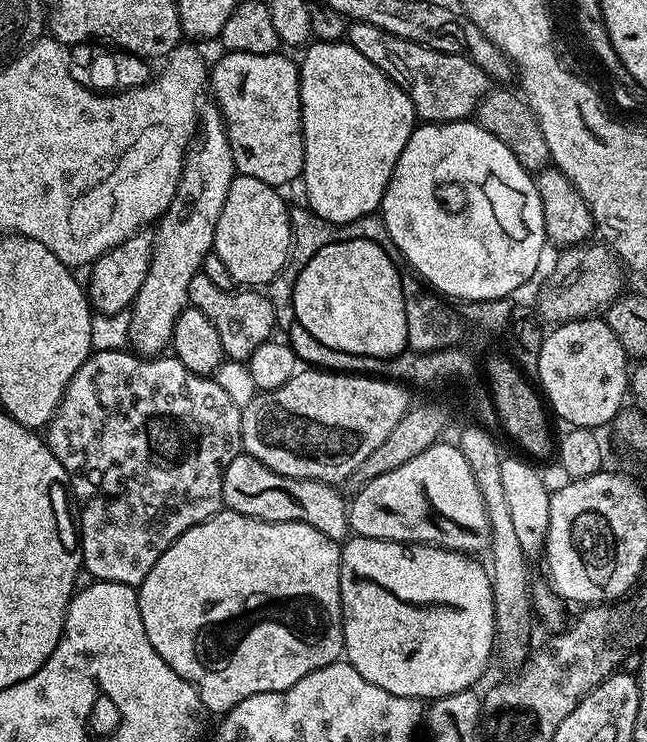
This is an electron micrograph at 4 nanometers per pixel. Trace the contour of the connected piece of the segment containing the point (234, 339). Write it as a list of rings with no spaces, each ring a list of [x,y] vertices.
[[[197,272],[194,278],[190,278],[190,290],[188,291],[189,305],[198,310],[202,310],[202,314],[206,314],[206,318],[210,318],[210,322],[214,322],[214,330],[218,330],[218,338],[222,338],[222,350],[225,357],[230,360],[239,360],[246,362],[254,354],[254,350],[258,350],[258,346],[262,346],[267,340],[273,339],[276,328],[276,312],[272,309],[272,304],[263,296],[260,290],[233,290],[227,292],[214,286],[214,282],[210,282],[210,278],[206,278],[204,272]]]

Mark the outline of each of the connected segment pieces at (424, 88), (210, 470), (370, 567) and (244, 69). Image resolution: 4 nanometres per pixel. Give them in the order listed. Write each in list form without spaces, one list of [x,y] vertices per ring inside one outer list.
[[[352,22],[346,28],[347,43],[358,50],[374,66],[378,66],[407,92],[417,117],[424,122],[447,124],[449,120],[467,120],[475,113],[480,99],[490,91],[488,75],[474,62],[458,54],[442,54],[414,42],[406,42],[394,34],[378,30],[378,26]]]
[[[128,350],[118,352],[98,352],[93,351],[86,362],[82,362],[82,366],[74,374],[74,378],[68,383],[68,388],[64,392],[62,402],[56,407],[56,413],[52,415],[52,421],[46,425],[46,443],[48,449],[54,454],[54,458],[58,458],[58,462],[62,462],[62,466],[68,475],[68,486],[71,495],[77,501],[84,500],[78,504],[78,539],[80,541],[80,558],[82,568],[85,573],[89,572],[93,581],[105,580],[106,582],[114,582],[115,584],[131,584],[138,586],[145,578],[146,574],[150,574],[150,570],[154,566],[154,562],[158,562],[158,558],[162,558],[162,554],[166,554],[166,550],[182,535],[186,530],[190,530],[195,524],[201,524],[203,520],[209,520],[210,517],[221,511],[224,495],[222,494],[222,478],[226,474],[226,466],[230,466],[230,462],[234,462],[236,456],[241,455],[242,445],[240,442],[240,410],[230,394],[226,394],[226,390],[222,390],[222,386],[218,386],[218,382],[214,378],[199,376],[190,370],[186,370],[186,366],[182,366],[182,362],[177,360],[175,355],[164,354],[159,358],[145,358],[139,354],[133,354]]]
[[[353,535],[343,541],[340,549],[340,605],[344,607],[344,651],[348,663],[374,686],[382,686],[390,694],[415,696],[421,702],[431,702],[442,696],[458,694],[472,688],[475,680],[488,668],[488,659],[494,656],[497,643],[496,611],[492,597],[492,577],[489,569],[479,564],[475,555],[466,552],[451,552],[448,548],[437,548],[431,544],[399,544],[393,540],[375,540]]]
[[[225,51],[224,57],[210,68],[210,96],[228,126],[230,150],[234,150],[236,171],[241,176],[258,178],[273,186],[288,184],[304,170],[304,135],[302,134],[302,110],[300,109],[300,69],[297,61],[280,56],[279,51],[270,54],[246,54]]]

